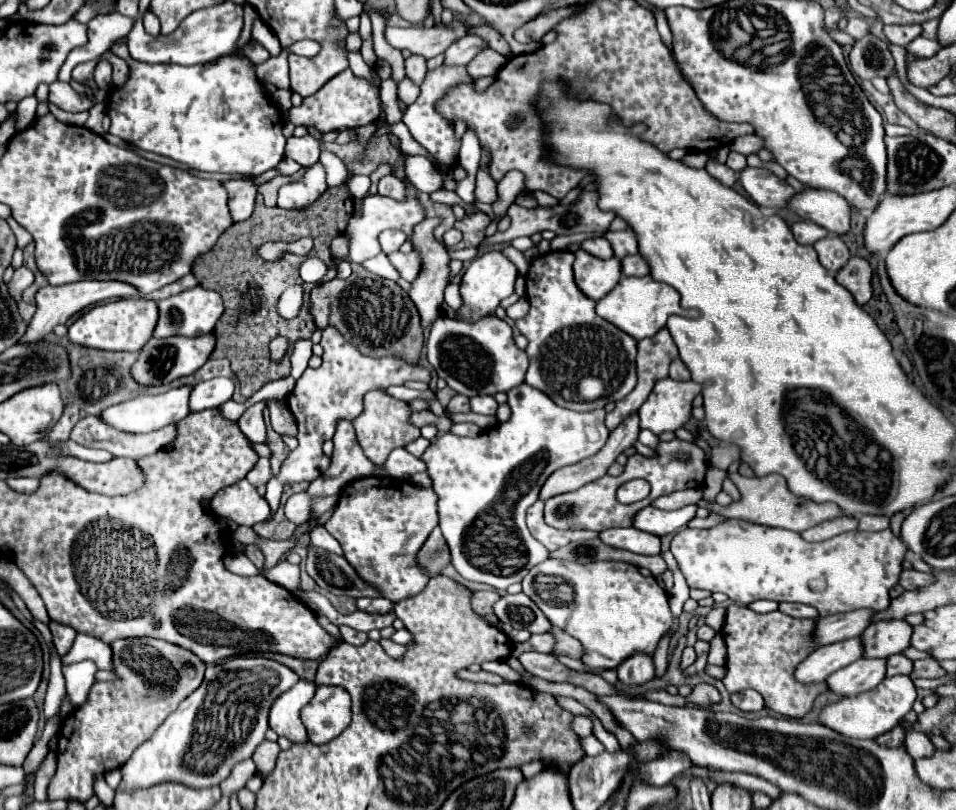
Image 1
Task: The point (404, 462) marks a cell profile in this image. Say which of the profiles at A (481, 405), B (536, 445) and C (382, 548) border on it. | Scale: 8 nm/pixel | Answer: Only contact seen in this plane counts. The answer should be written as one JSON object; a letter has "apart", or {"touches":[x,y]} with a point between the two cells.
{"A":"apart","B":{"touches":[423,463]},"C":{"touches":[396,477]}}

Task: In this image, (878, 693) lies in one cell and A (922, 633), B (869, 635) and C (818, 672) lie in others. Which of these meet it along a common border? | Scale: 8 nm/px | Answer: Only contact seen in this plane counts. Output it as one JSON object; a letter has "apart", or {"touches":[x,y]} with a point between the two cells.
{"A":"apart","B":"apart","C":"apart"}

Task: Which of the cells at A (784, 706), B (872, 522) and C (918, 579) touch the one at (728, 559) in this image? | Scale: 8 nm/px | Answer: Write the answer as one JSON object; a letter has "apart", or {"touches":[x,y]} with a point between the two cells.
{"A":{"touches":[738,602]},"B":{"touches":[871,531]},"C":{"touches":[899,576]}}

